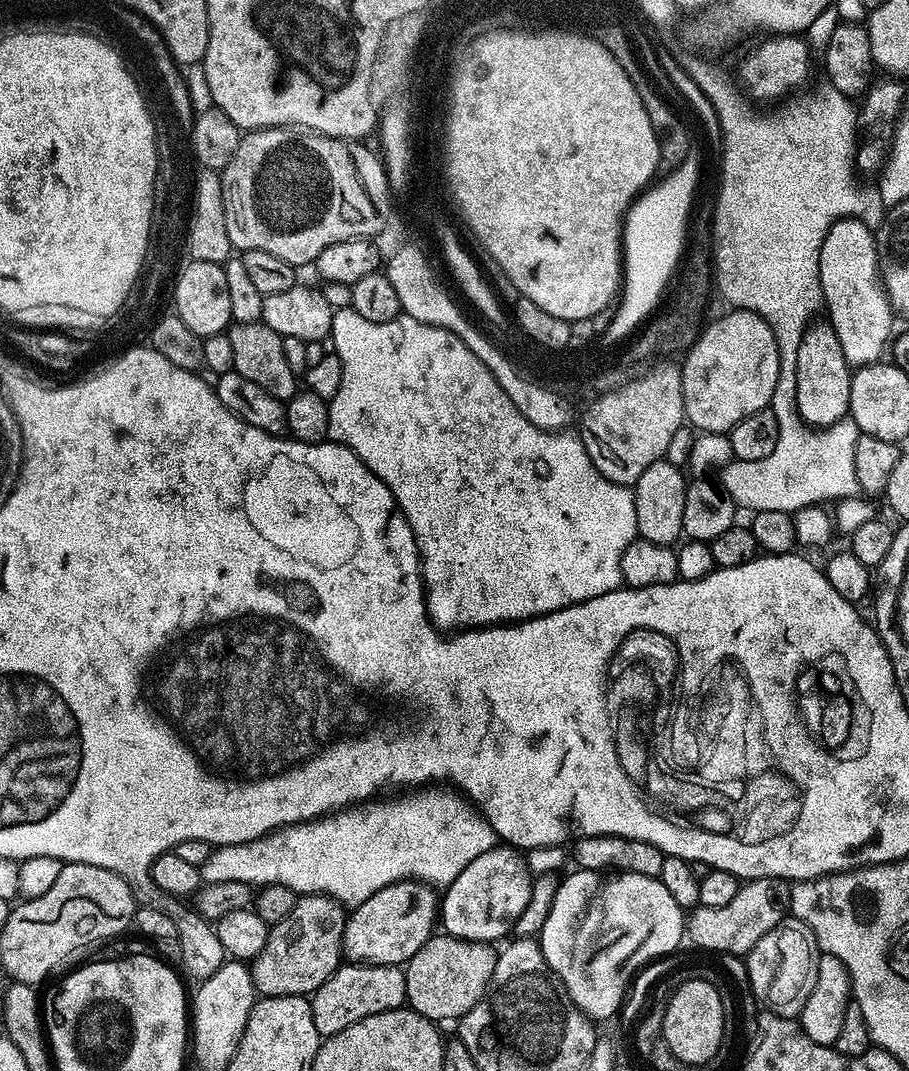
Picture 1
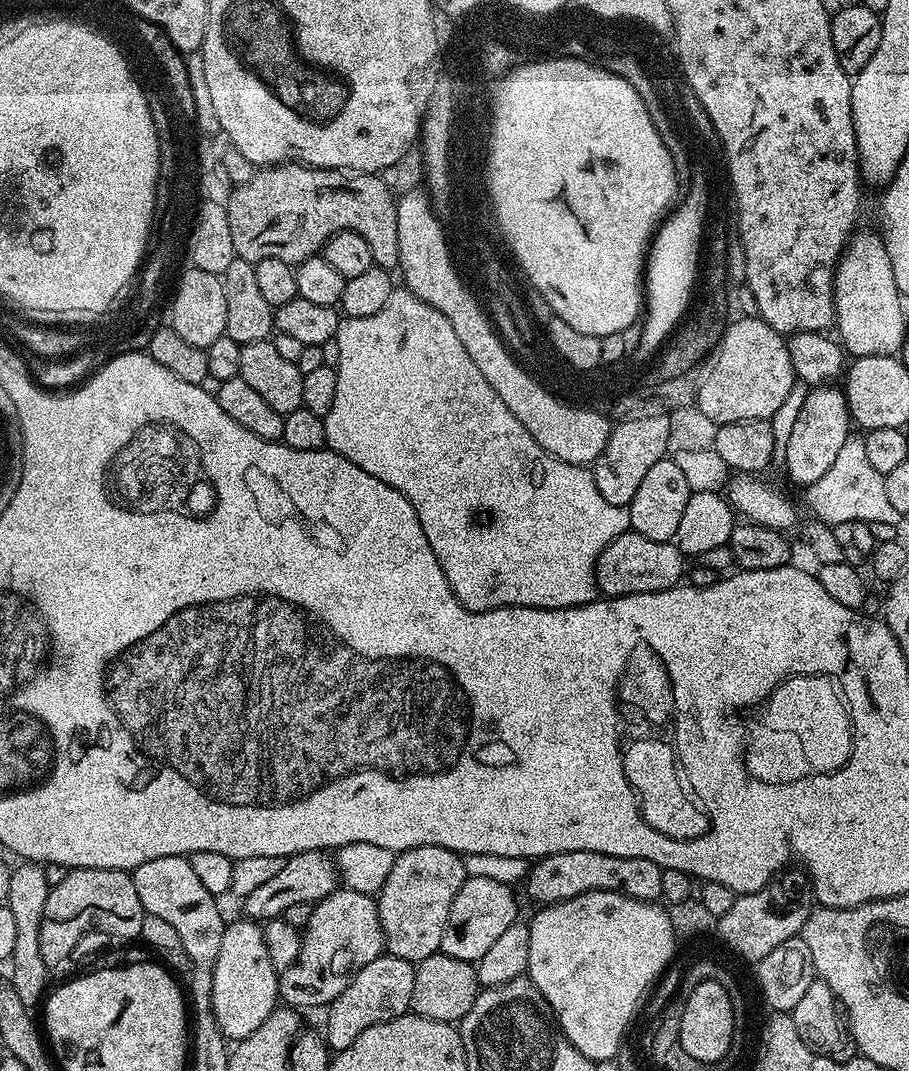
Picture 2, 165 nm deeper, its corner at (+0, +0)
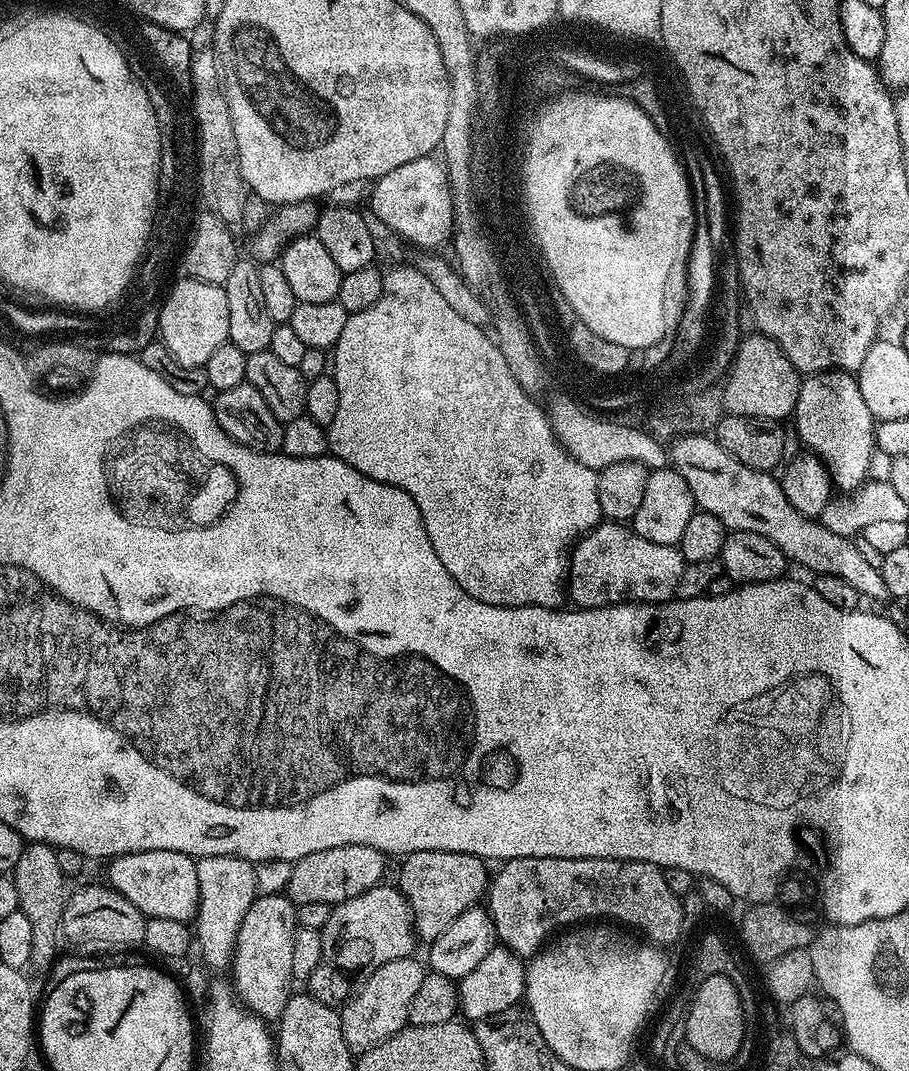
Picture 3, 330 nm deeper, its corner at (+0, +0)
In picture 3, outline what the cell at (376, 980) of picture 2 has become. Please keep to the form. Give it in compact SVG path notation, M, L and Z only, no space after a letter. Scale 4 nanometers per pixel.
M412 956L386 962L378 966L378 970L374 970L374 974L370 974L370 978L344 1001L339 1009L342 1038L346 1038L346 1046L353 1054L368 1052L408 1027L410 1002L414 1002L414 994L418 986L422 986L422 978L426 974L425 965L421 961L420 964Z

